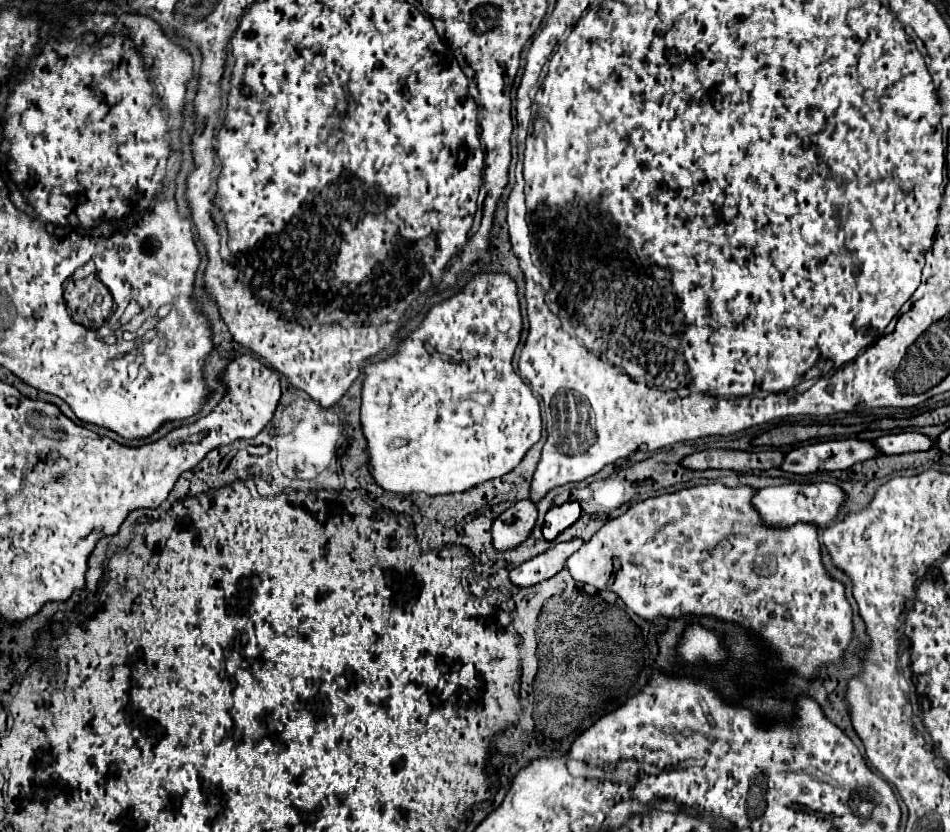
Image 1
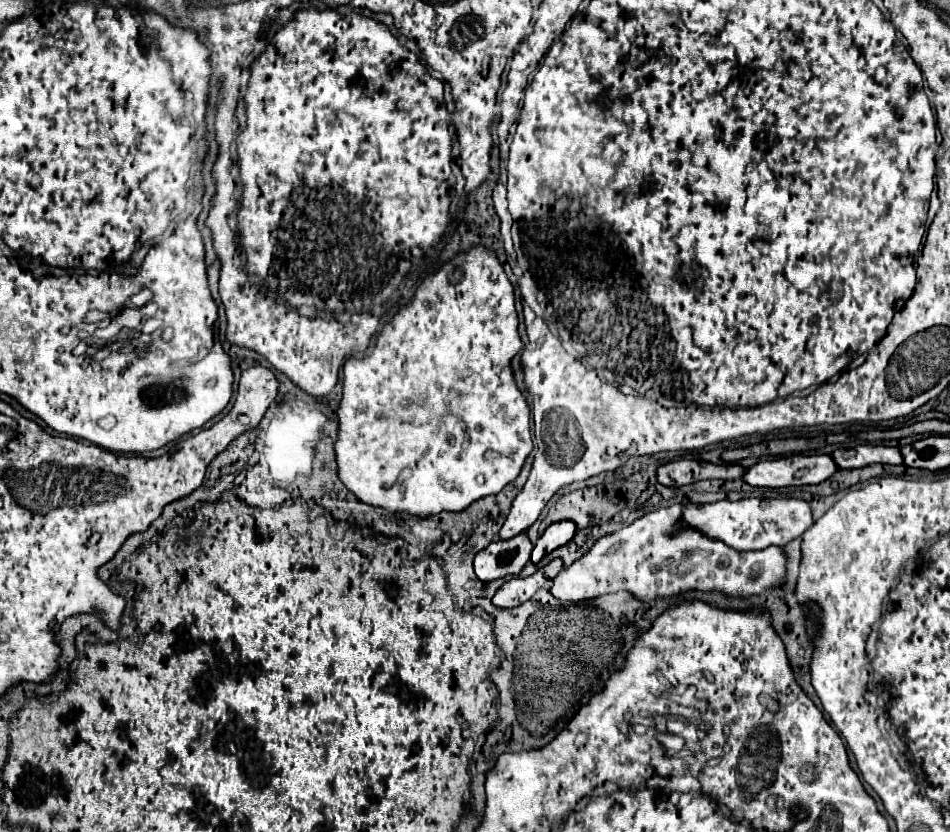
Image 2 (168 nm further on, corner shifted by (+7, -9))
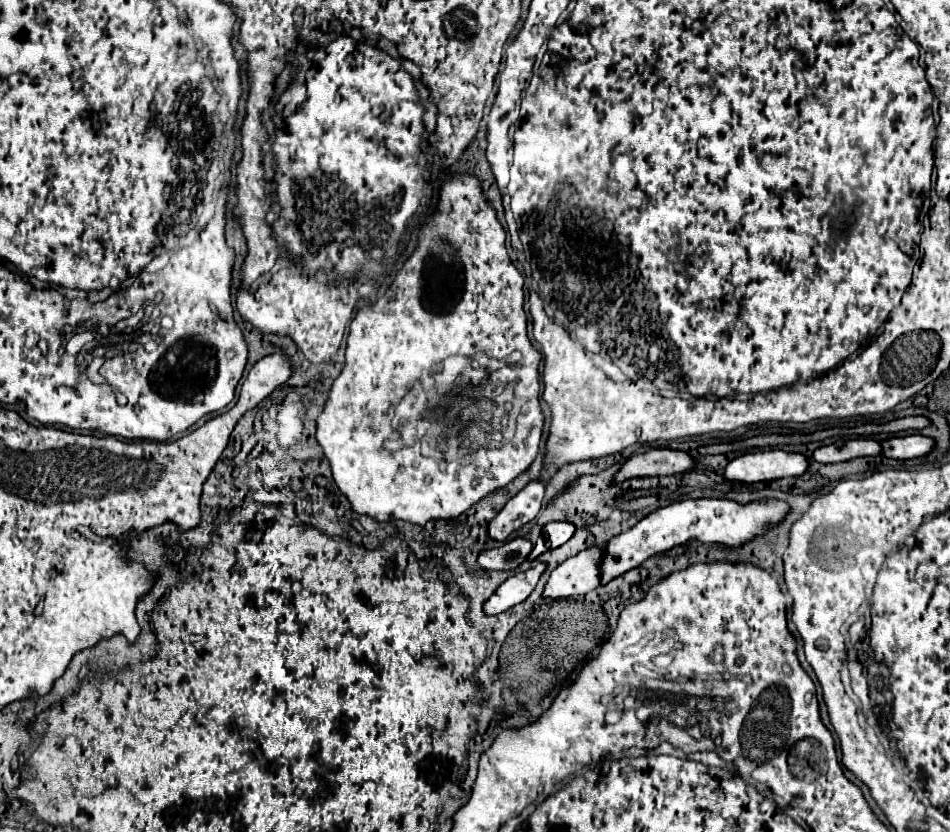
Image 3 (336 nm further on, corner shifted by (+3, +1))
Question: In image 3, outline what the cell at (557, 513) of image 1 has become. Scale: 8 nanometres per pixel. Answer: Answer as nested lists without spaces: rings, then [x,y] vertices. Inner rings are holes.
[[[550,522],[542,528],[542,536],[538,538],[534,550],[538,550],[538,554],[550,550],[550,548],[558,548],[564,542],[568,542],[574,534],[574,524],[570,522]]]

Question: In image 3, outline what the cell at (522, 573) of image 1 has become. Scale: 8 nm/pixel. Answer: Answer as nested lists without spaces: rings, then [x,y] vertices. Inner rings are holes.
[[[536,564],[528,572],[516,574],[512,578],[508,578],[506,582],[502,582],[496,588],[496,592],[484,602],[484,606],[482,606],[484,614],[496,616],[496,614],[506,612],[508,608],[524,602],[530,596],[530,592],[534,590],[534,586],[538,584],[538,578],[544,572],[544,568],[546,568],[546,564]]]

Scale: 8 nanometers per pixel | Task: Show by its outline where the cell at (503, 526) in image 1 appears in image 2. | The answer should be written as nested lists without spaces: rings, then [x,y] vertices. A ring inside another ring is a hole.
[[[526,532],[516,534],[510,540],[498,538],[484,550],[480,550],[474,558],[474,572],[480,580],[496,580],[510,574],[518,574],[524,564],[530,560],[532,542],[528,540]]]

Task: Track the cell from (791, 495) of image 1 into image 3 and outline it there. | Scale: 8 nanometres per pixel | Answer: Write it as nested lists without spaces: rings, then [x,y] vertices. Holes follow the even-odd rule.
[[[700,498],[700,500],[682,500],[670,506],[658,508],[656,512],[648,514],[644,520],[634,524],[630,530],[612,536],[604,544],[602,556],[602,572],[600,584],[608,584],[612,578],[628,572],[642,564],[648,556],[656,556],[662,552],[672,550],[674,546],[682,546],[690,540],[698,540],[704,544],[726,544],[726,546],[740,546],[768,528],[768,524],[776,524],[786,518],[790,506],[780,500],[766,500],[766,502],[750,502],[738,504],[732,500],[718,500],[718,498]]]

